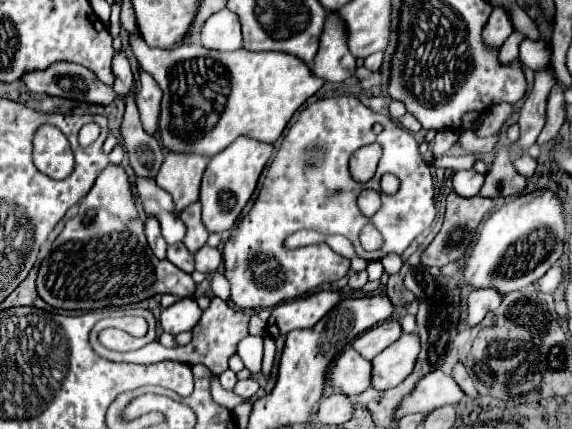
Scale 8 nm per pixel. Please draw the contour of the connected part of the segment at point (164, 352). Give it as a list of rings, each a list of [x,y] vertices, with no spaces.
[[[213,297],[209,309],[203,311],[203,317],[201,317],[199,325],[195,325],[195,329],[193,329],[193,341],[189,345],[175,347],[175,349],[167,349],[163,345],[149,345],[149,355],[151,355],[151,359],[155,363],[165,361],[165,359],[177,359],[177,361],[185,361],[189,365],[203,363],[215,375],[221,375],[227,369],[229,357],[237,351],[237,343],[243,337],[249,335],[247,323],[249,323],[249,313],[245,313],[241,309],[233,309],[227,301],[223,301],[219,297]]]

